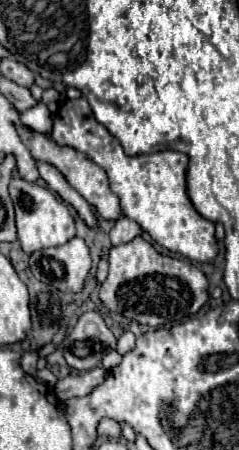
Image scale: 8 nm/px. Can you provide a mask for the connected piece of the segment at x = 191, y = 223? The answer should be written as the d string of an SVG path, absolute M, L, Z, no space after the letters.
M85 98L67 100L59 108L53 124L53 140L59 146L69 146L83 152L91 162L99 164L107 172L111 192L119 196L123 214L135 220L155 244L193 262L207 262L217 256L215 224L201 218L187 196L185 154L175 150L163 150L153 154L139 154L133 158L127 156L119 140L95 120L91 106Z

